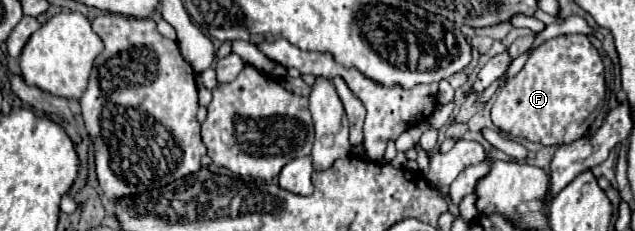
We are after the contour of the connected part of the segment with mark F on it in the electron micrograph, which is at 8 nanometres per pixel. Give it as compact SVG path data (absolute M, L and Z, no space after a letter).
M559 35L535 47L523 69L507 79L493 101L493 123L515 137L543 145L565 145L589 129L587 117L605 99L603 61L587 35Z

